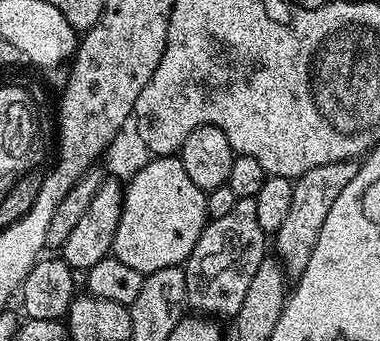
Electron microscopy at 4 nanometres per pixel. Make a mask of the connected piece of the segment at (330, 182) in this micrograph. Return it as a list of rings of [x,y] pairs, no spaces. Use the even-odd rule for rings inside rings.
[[[352,160],[337,164],[321,164],[317,168],[309,168],[300,178],[293,182],[293,200],[289,207],[289,217],[281,223],[281,228],[273,235],[274,253],[283,265],[284,271],[292,279],[297,280],[305,272],[309,264],[309,256],[313,256],[313,248],[317,248],[317,236],[321,236],[321,227],[325,225],[325,216],[329,216],[329,208],[341,196],[345,184],[357,176],[360,163]]]

